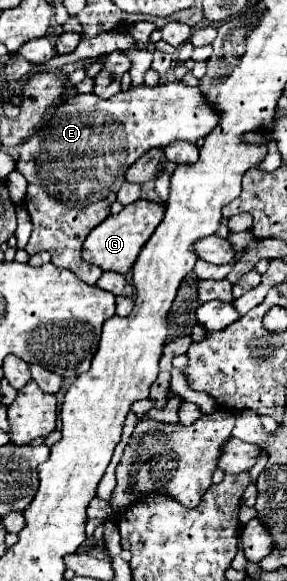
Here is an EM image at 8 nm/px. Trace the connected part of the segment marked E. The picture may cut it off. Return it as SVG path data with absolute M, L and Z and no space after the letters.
M177 80L157 84L153 88L139 86L127 92L119 92L109 100L103 100L95 94L77 94L69 98L51 116L47 116L43 126L25 144L21 144L19 150L17 170L29 182L25 206L33 222L33 232L25 246L25 252L37 254L47 250L51 252L51 262L55 266L75 272L87 284L95 284L103 270L83 260L81 246L87 234L109 216L109 206L115 202L115 194L125 182L127 168L149 148L165 148L175 140L195 144L199 138L207 136L219 124L219 118L219 110L207 102L199 86L187 86L185 82Z

